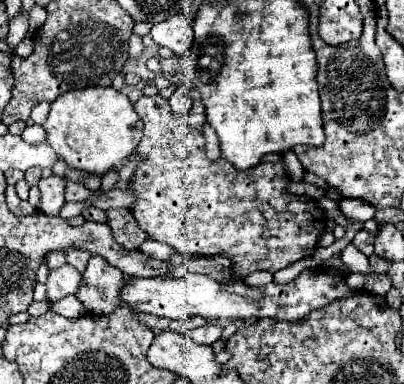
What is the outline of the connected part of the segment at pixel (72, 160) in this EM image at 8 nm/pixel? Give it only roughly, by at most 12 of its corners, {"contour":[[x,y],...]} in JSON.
{"contour":[[111,86],[61,94],[43,128],[69,168],[119,170],[143,138]]}

